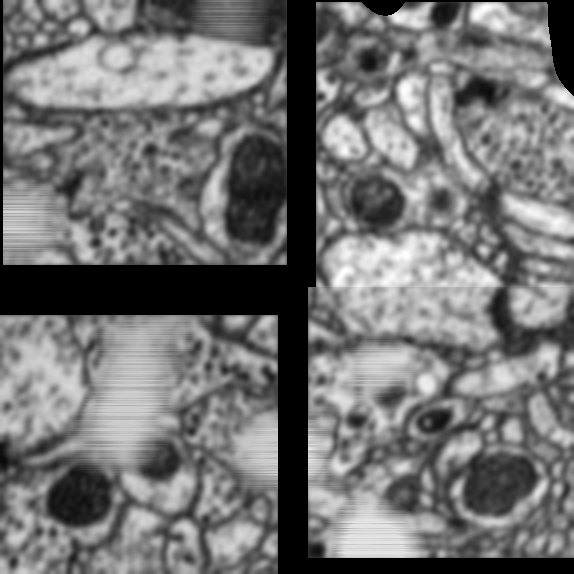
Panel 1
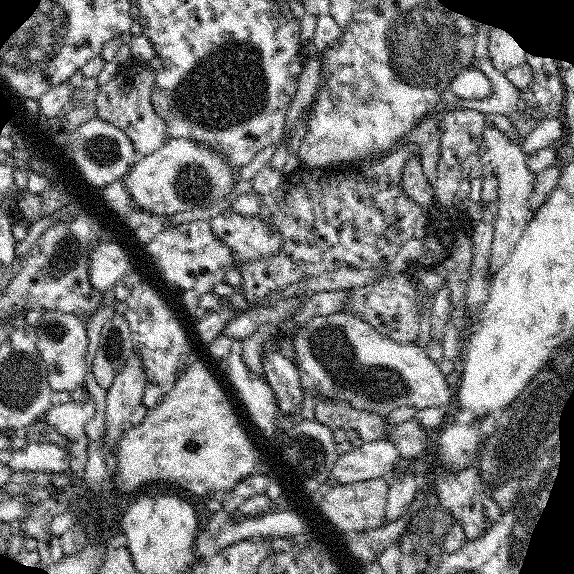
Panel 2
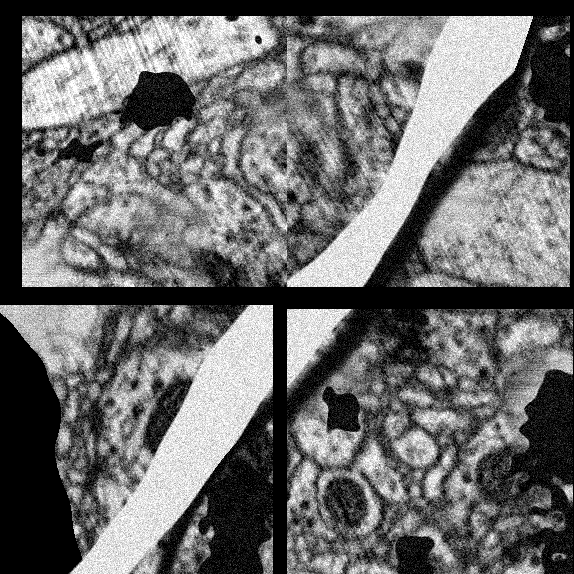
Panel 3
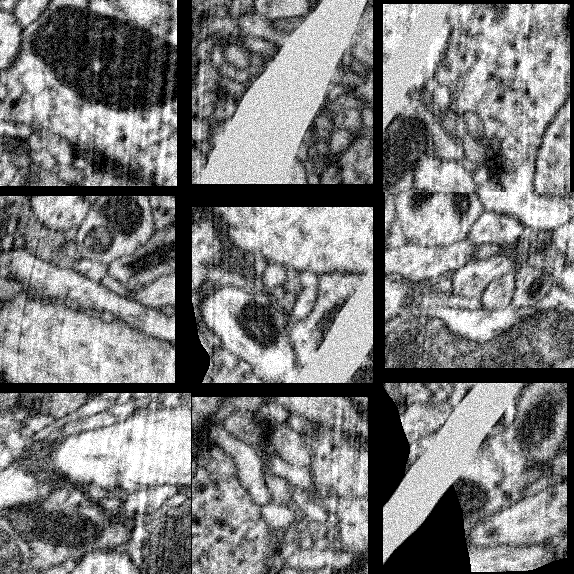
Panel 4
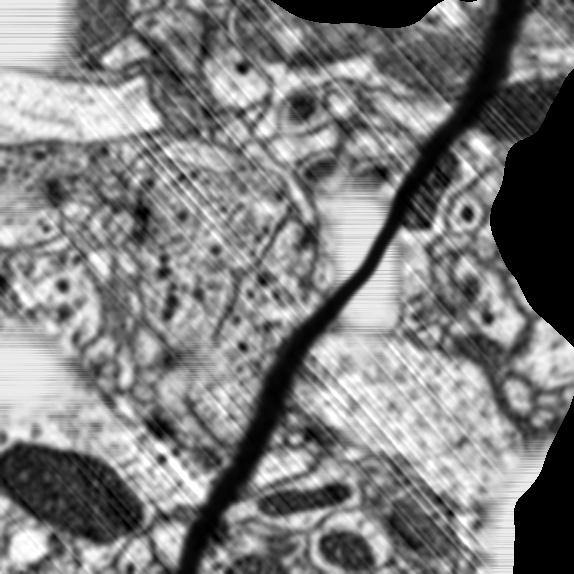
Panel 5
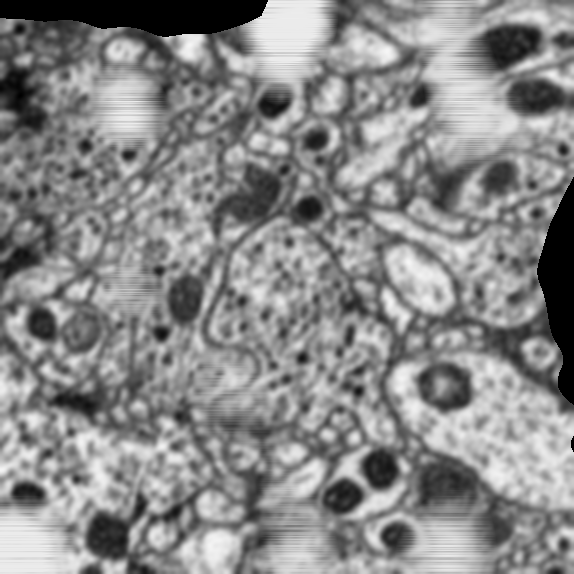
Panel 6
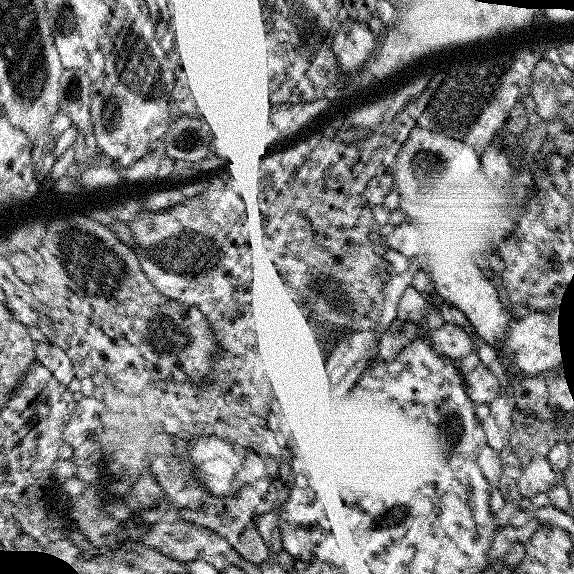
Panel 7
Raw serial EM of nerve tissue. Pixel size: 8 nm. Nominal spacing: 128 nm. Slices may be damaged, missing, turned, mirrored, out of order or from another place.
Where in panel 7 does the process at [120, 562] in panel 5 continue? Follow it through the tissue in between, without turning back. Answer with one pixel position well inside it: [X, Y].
[482, 386]

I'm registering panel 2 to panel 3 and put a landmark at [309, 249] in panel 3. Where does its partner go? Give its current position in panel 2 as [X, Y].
[291, 288]

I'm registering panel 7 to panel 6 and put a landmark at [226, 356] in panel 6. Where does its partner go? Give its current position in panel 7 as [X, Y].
[306, 306]

